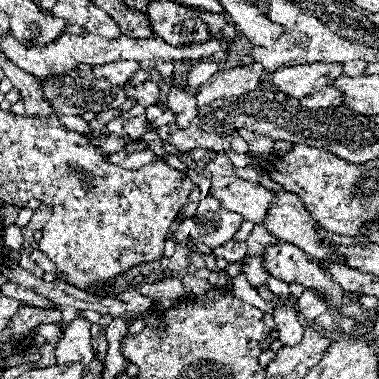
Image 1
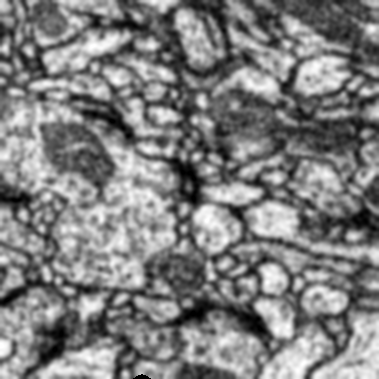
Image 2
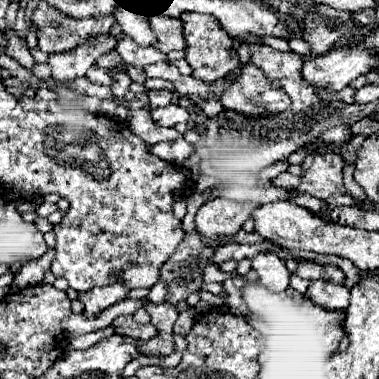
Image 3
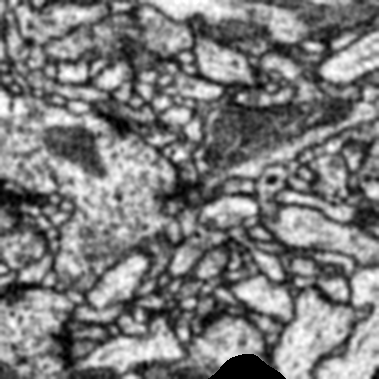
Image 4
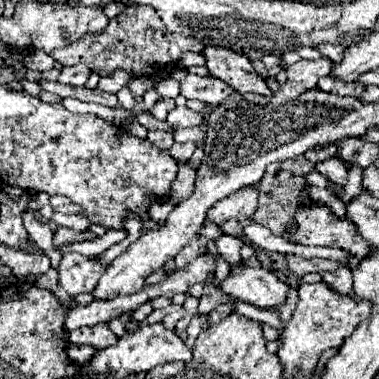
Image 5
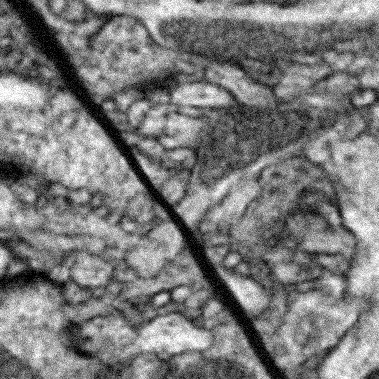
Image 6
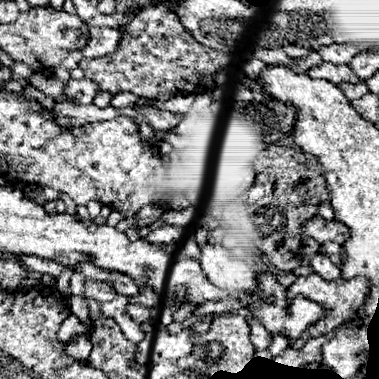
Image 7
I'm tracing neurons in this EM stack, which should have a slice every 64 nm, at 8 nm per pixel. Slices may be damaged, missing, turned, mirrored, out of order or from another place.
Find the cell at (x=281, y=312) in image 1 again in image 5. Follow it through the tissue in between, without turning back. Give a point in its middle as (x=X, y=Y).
(x=257, y=286)

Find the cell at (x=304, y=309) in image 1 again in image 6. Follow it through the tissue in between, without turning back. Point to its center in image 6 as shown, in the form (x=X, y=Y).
(x=335, y=285)

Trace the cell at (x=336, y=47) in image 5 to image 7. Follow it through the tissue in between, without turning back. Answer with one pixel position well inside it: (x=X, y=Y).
(x=333, y=53)

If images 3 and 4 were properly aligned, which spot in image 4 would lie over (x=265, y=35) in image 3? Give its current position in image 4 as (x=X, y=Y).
(x=265, y=35)

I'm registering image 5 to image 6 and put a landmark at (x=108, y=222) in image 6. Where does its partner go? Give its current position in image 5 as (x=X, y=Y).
(x=96, y=230)

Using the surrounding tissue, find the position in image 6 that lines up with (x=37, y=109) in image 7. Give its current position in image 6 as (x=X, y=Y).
(x=42, y=93)

